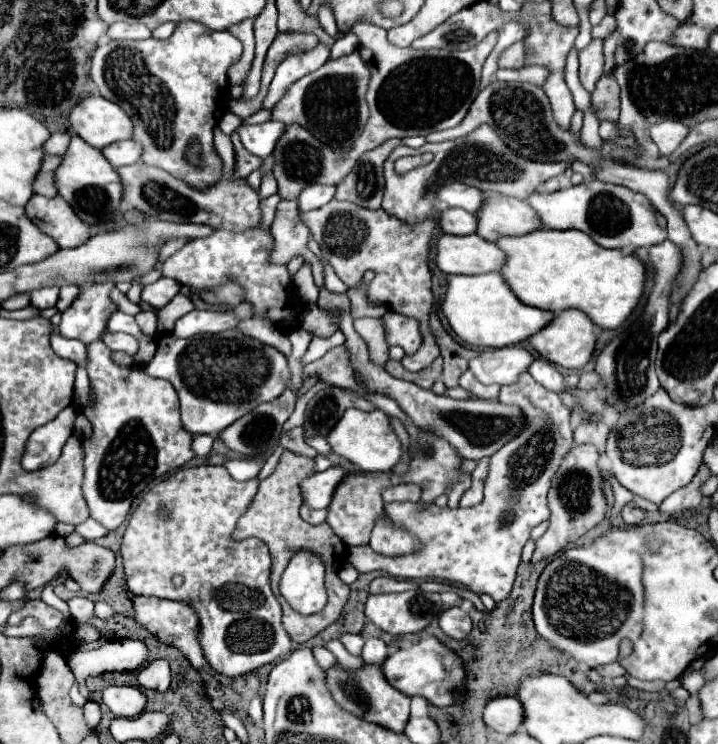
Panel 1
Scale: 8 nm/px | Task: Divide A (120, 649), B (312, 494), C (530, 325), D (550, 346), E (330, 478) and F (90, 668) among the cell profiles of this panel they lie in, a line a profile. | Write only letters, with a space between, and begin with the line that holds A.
A F
B E
C
D

